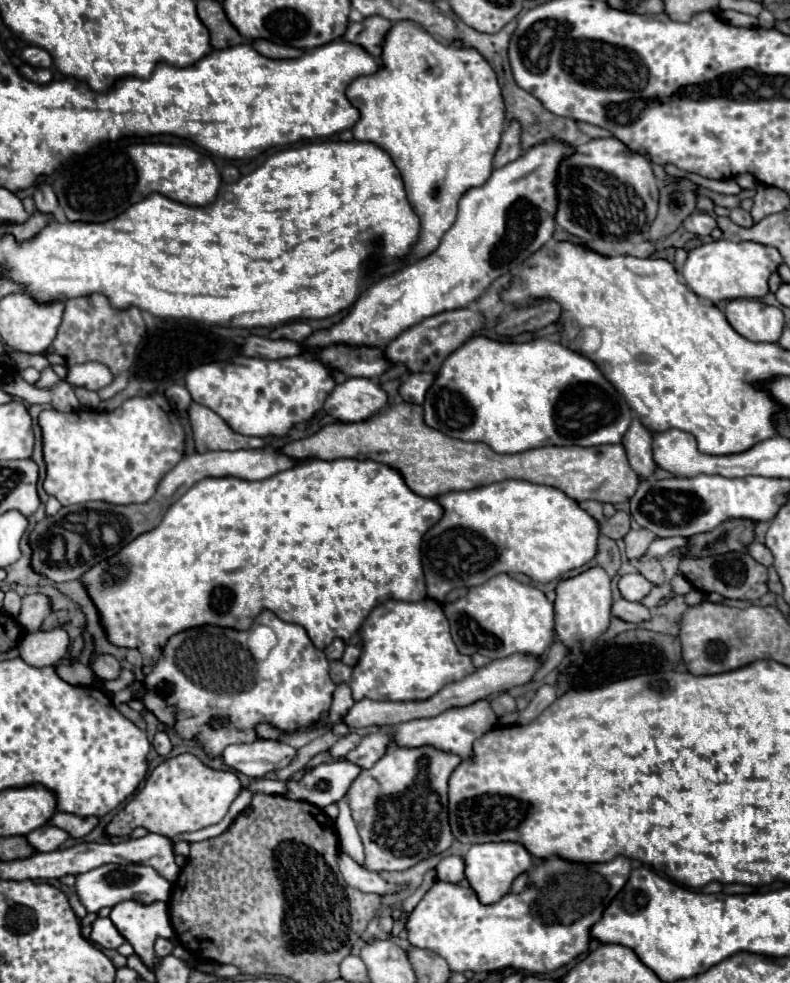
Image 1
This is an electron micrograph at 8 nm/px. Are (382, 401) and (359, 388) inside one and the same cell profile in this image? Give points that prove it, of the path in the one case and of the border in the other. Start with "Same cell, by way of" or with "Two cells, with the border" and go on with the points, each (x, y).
Same cell, by way of (374, 391)

